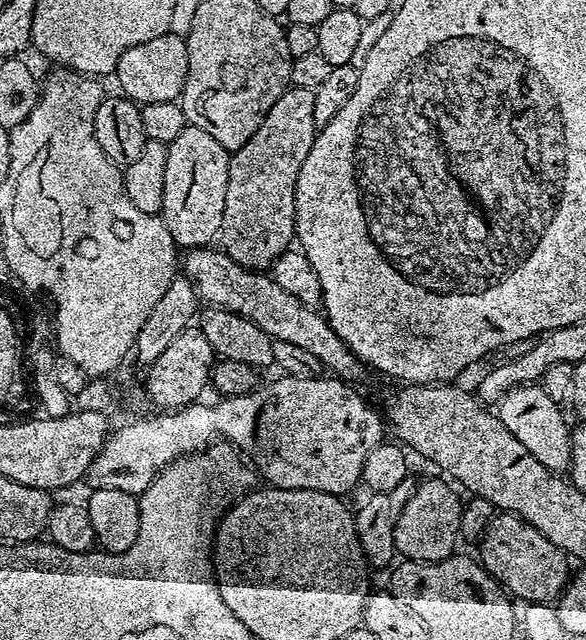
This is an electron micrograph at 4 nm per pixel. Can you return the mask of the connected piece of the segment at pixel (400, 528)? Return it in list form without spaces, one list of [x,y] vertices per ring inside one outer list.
[[[446,480],[443,481],[421,482],[398,510],[393,544],[408,561],[440,561],[456,552],[455,541],[460,536],[461,498],[454,493],[456,490]]]

